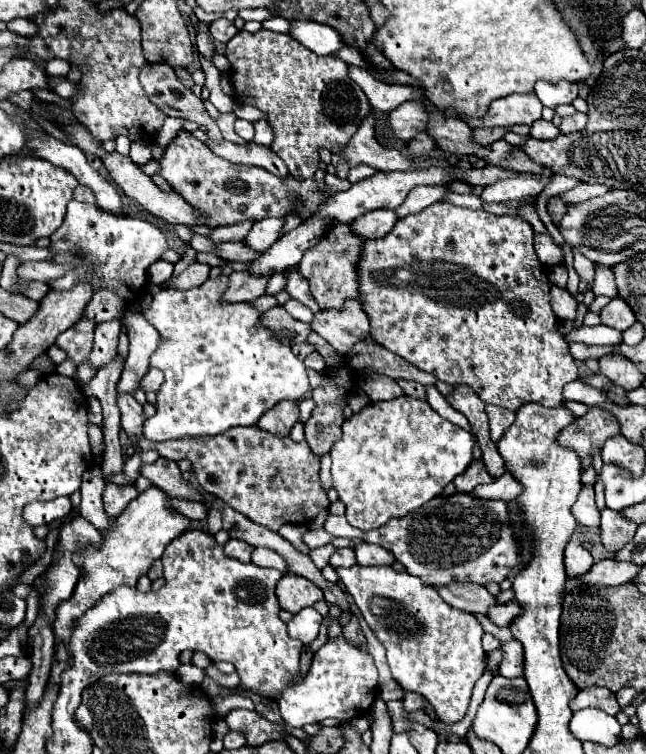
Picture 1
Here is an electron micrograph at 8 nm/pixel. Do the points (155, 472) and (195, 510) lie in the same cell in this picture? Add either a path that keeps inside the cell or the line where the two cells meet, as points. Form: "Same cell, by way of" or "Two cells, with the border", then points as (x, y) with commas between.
Two cells, with the border (170, 498), (178, 497), (181, 499), (188, 499), (191, 501), (205, 502)

